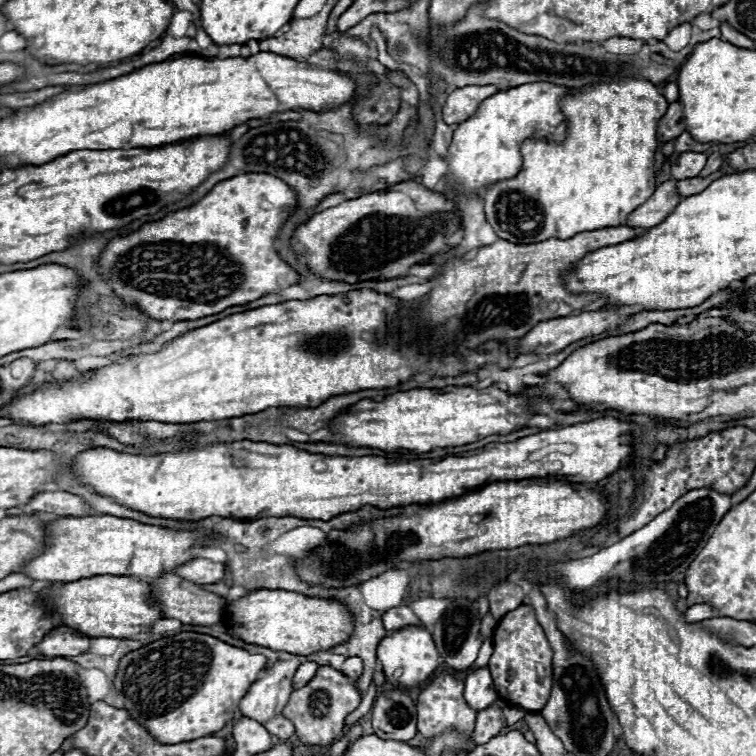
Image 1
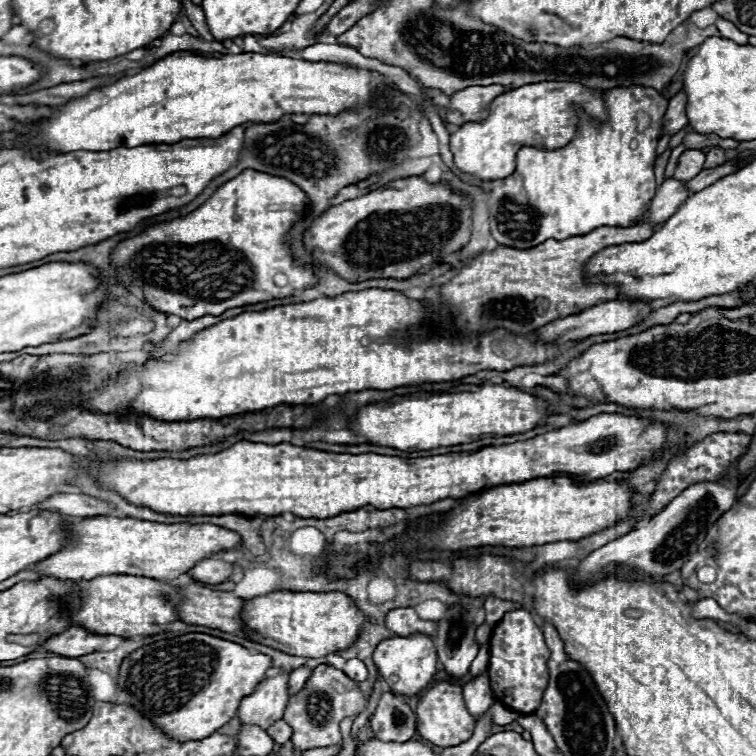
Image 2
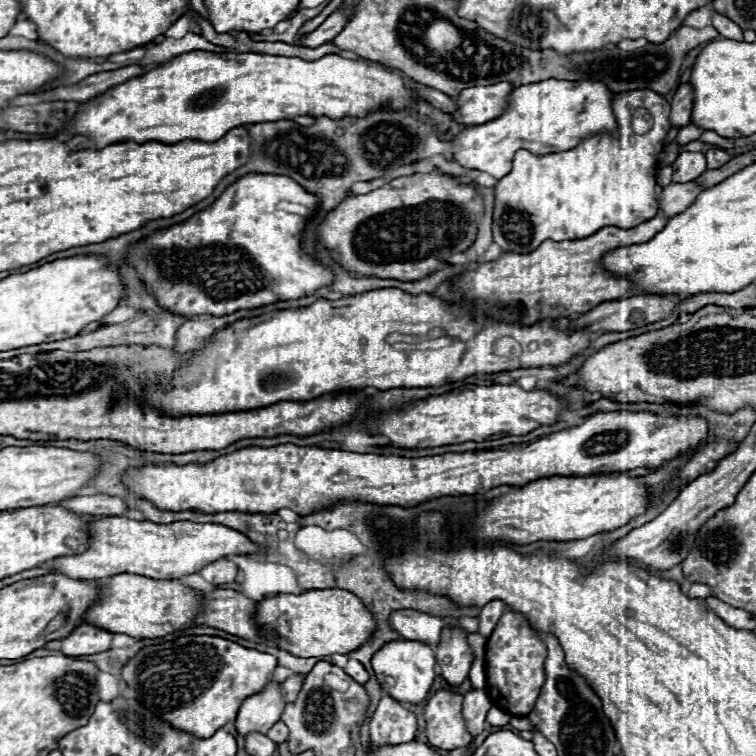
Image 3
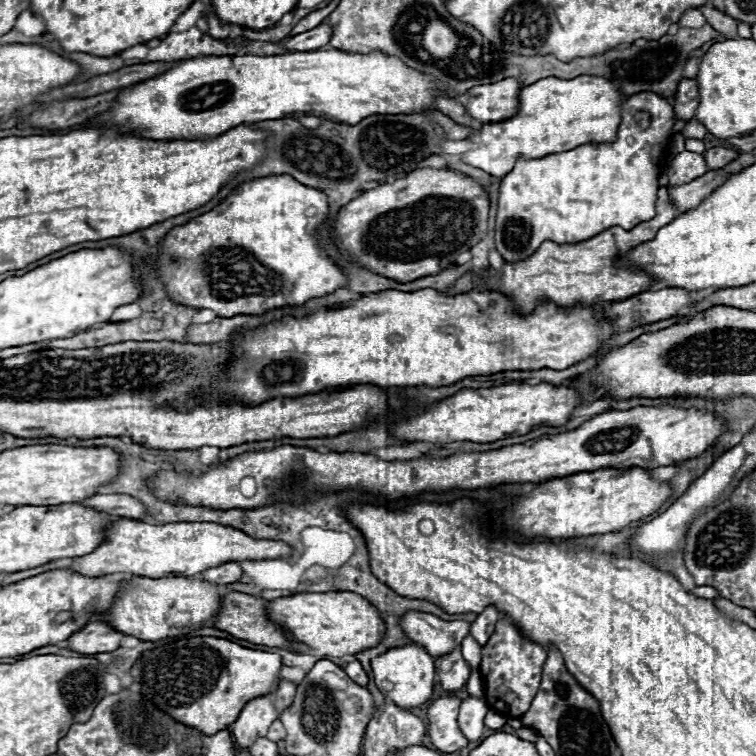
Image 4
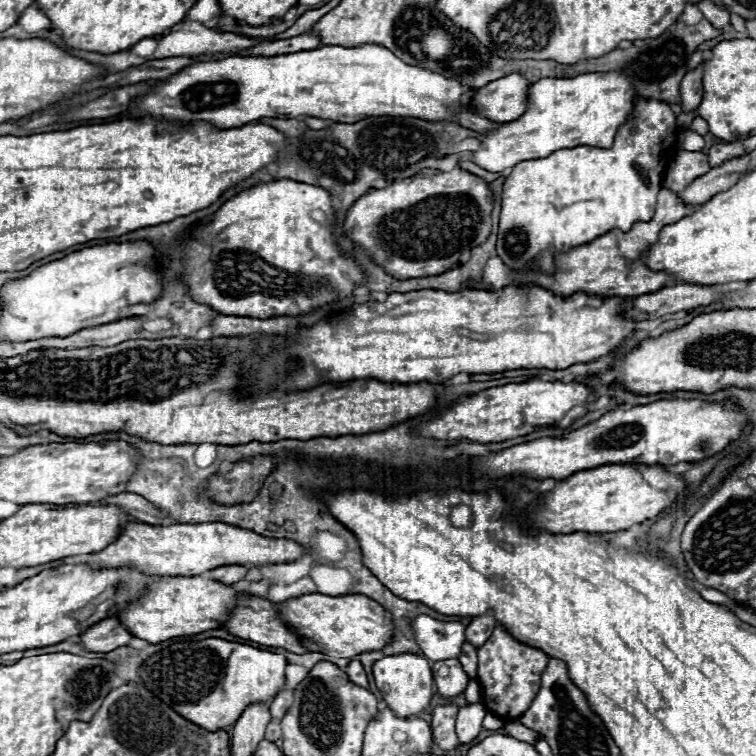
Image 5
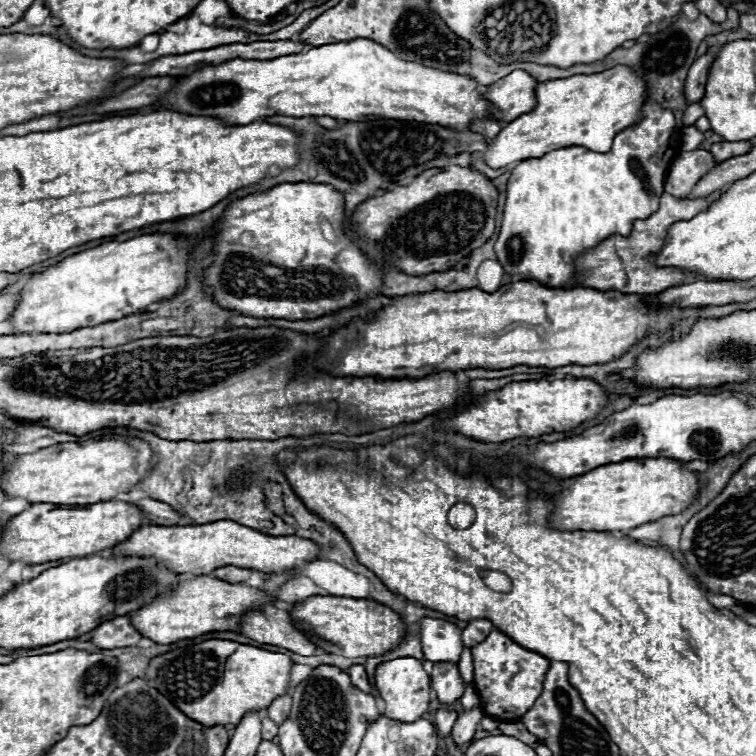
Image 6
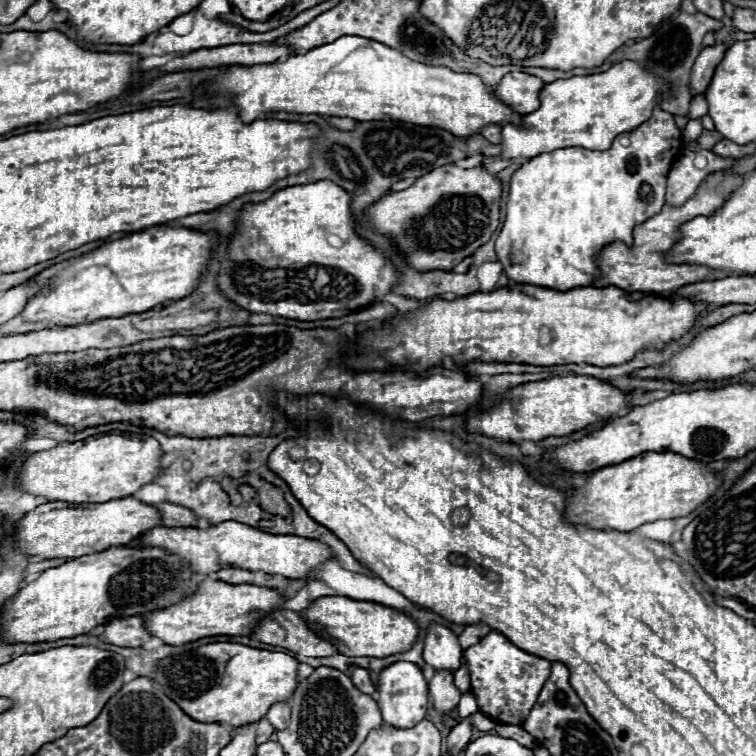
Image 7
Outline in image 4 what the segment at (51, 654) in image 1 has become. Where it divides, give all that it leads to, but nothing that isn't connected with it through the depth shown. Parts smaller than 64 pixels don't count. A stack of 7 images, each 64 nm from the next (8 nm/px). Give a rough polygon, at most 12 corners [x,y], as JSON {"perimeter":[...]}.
{"perimeter":[[92,620],[56,646],[90,656],[116,650],[122,632]]}

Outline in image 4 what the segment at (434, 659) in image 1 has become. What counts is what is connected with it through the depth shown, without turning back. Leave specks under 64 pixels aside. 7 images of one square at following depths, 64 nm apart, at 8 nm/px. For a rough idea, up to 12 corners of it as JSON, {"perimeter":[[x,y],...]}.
{"perimeter":[[418,644],[372,660],[376,686],[404,710],[432,696],[434,658]]}

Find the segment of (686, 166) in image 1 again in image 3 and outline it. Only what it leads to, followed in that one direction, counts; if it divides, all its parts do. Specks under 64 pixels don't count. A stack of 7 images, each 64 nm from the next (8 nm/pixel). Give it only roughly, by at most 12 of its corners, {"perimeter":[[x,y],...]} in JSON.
{"perimeter":[[682,152],[674,182],[692,182],[706,170],[702,152]]}

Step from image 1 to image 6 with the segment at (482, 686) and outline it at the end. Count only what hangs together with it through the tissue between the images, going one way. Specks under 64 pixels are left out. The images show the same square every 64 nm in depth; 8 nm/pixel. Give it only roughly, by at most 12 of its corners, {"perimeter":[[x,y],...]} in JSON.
{"perimeter":[[482,706],[458,716],[452,738],[458,746],[472,742],[482,718]]}

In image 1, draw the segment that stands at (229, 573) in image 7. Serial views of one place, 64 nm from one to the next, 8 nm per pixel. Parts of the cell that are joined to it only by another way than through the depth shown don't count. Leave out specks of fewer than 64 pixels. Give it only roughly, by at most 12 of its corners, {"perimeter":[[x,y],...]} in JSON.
{"perimeter":[[206,558],[180,564],[174,574],[192,584],[214,584],[224,564]]}

